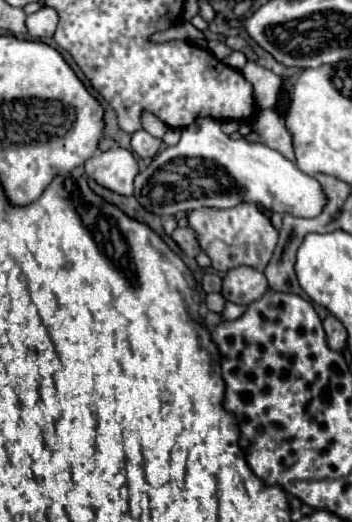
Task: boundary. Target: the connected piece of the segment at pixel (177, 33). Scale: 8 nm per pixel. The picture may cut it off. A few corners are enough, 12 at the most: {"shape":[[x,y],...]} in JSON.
{"shape":[[190,22],[152,34],[152,42],[204,38]]}

